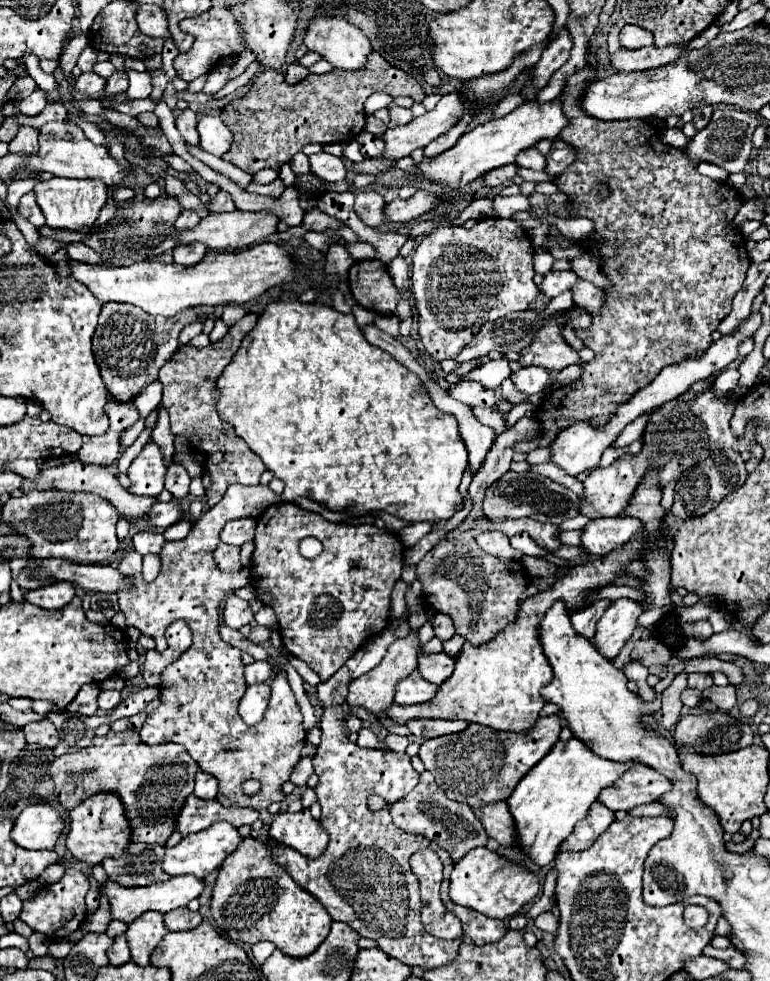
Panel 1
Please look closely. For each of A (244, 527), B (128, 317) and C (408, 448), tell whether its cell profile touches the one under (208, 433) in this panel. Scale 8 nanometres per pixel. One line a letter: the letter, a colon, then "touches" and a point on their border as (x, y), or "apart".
A: apart
B: touches (166, 361)
C: touches (216, 401)

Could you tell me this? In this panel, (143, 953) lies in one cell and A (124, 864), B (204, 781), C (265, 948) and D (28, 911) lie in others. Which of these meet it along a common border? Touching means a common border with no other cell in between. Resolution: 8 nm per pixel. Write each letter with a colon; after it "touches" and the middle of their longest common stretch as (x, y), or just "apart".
A: apart
B: apart
C: apart
D: apart

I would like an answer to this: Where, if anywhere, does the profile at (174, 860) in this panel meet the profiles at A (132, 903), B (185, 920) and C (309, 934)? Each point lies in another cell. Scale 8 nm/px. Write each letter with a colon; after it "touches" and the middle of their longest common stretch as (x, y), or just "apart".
A: touches (190, 874)
B: apart
C: touches (228, 855)

